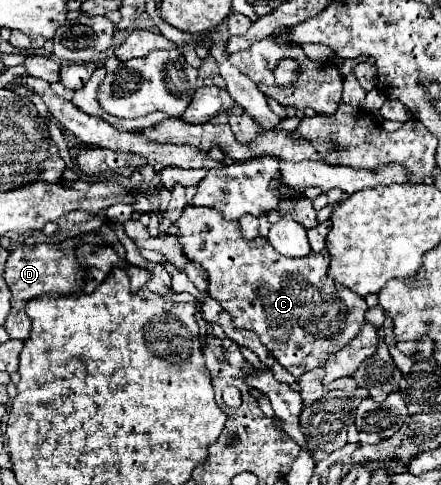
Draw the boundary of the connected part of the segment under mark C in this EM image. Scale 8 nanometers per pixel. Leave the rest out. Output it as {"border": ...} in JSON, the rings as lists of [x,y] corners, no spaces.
{"border":[[[185,207],[181,217],[167,229],[167,233],[179,239],[181,249],[189,261],[199,263],[207,271],[209,295],[231,315],[235,327],[257,333],[261,343],[273,353],[273,357],[295,377],[301,377],[309,369],[323,367],[327,359],[343,349],[365,325],[367,303],[353,291],[335,289],[335,283],[327,275],[327,267],[331,261],[327,249],[303,259],[283,257],[271,247],[271,243],[261,237],[245,241],[241,237],[237,221],[227,221],[219,211],[207,207]]]}

